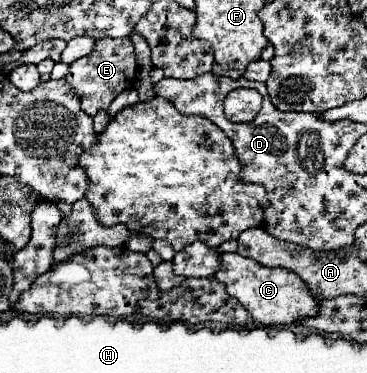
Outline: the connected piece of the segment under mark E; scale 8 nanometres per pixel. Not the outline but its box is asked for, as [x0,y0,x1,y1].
[66,38,138,116]

